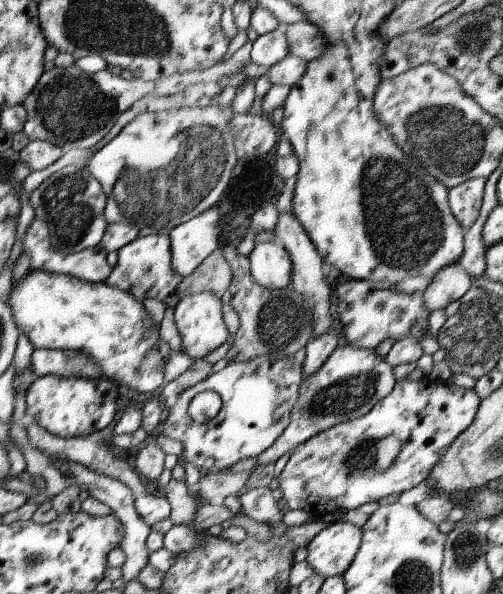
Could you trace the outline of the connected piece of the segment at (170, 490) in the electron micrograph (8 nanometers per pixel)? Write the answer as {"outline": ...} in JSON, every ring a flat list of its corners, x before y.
{"outline":[[170,478,163,489,163,493,171,507,168,517,170,521,176,525,191,527,191,517,201,501,198,497,192,499,185,487,184,479,174,480]]}

